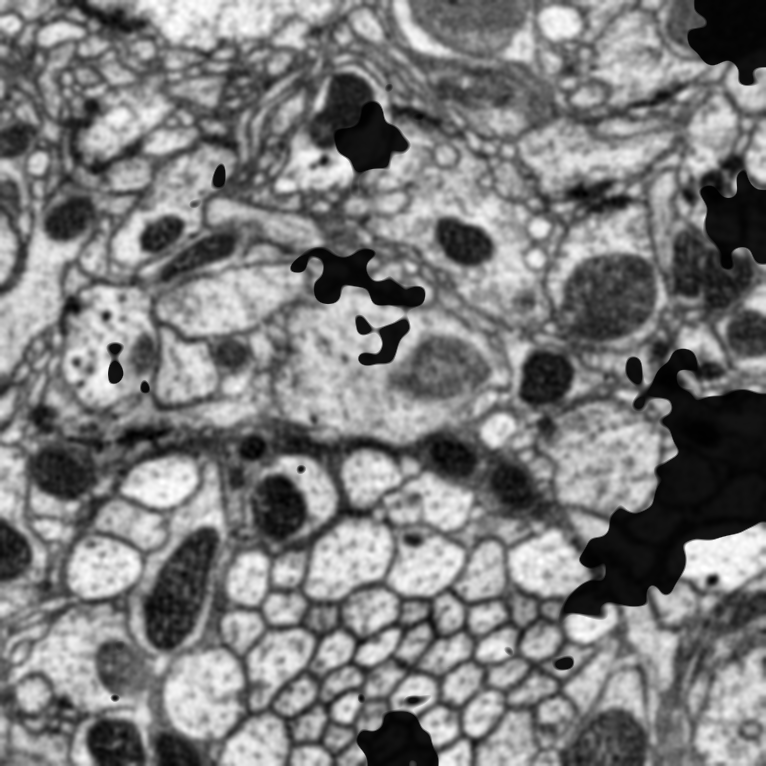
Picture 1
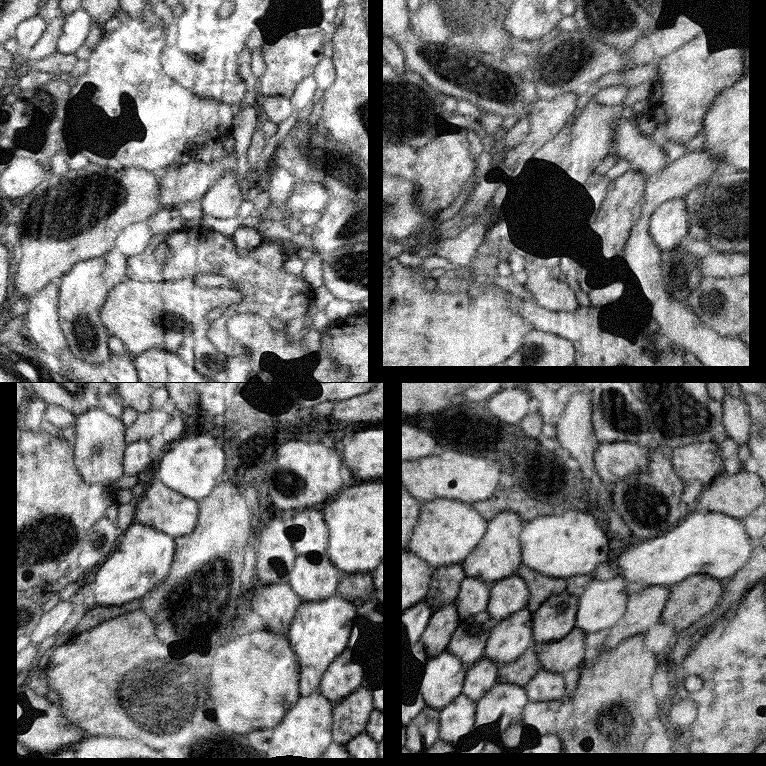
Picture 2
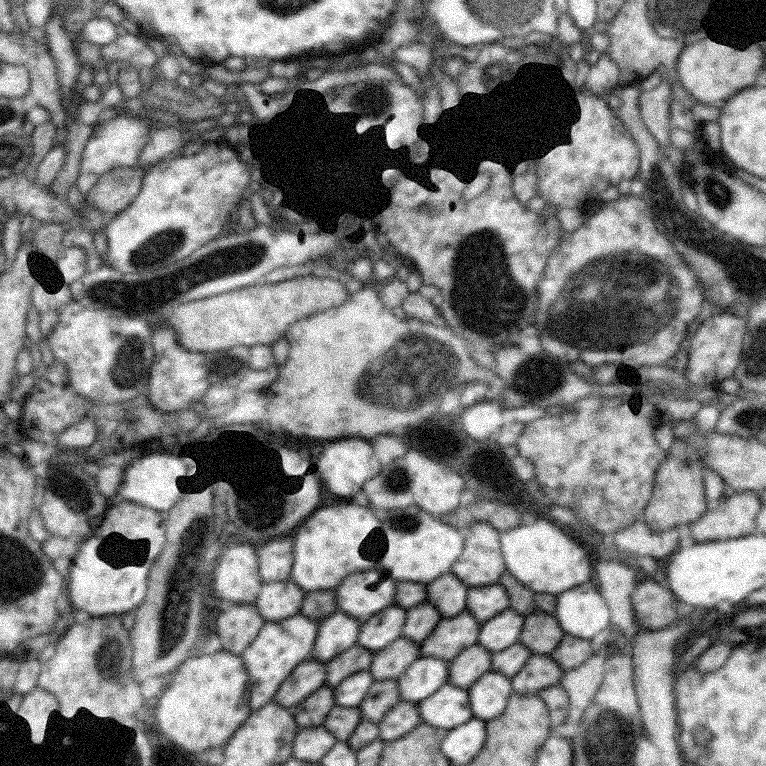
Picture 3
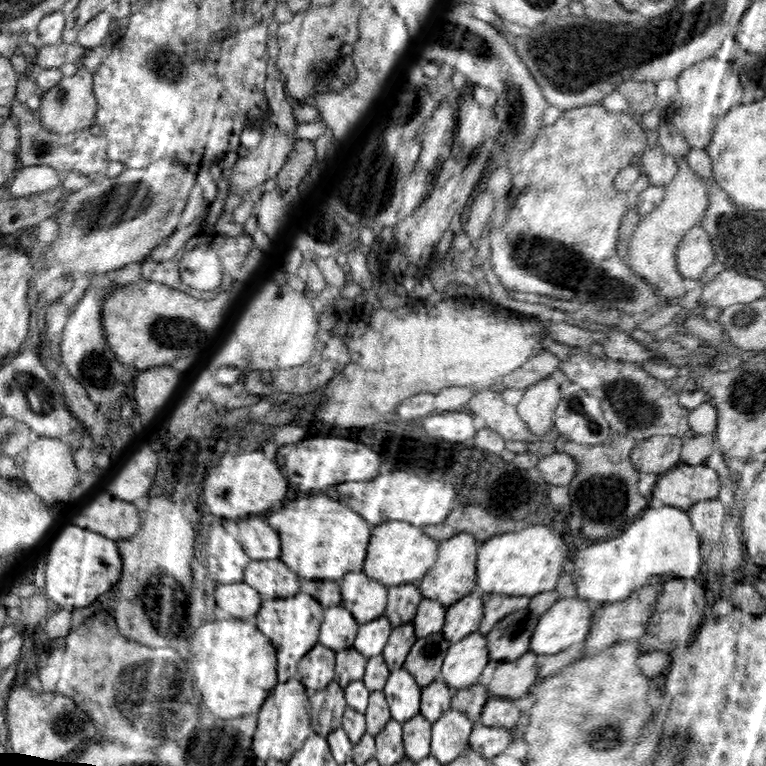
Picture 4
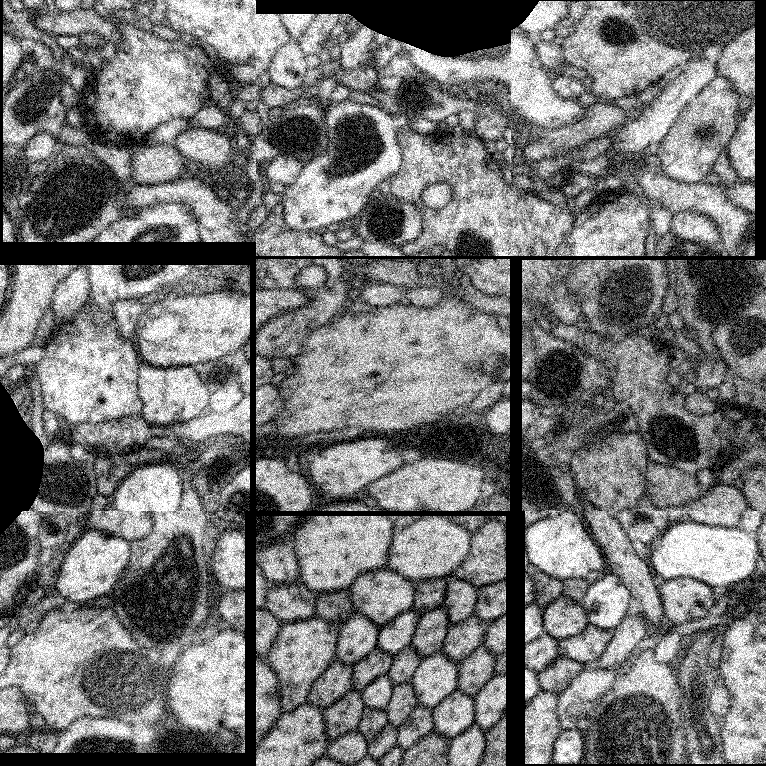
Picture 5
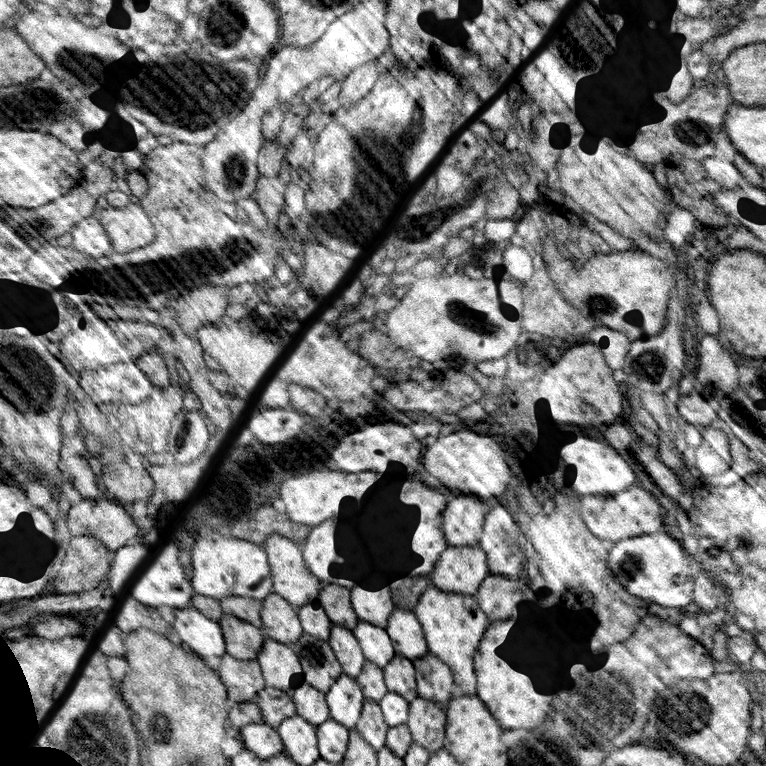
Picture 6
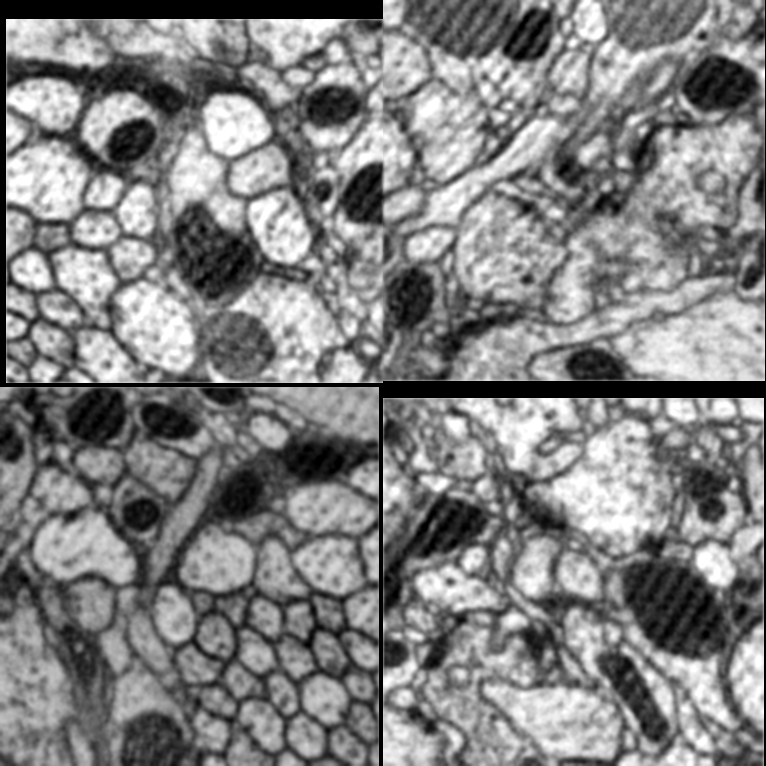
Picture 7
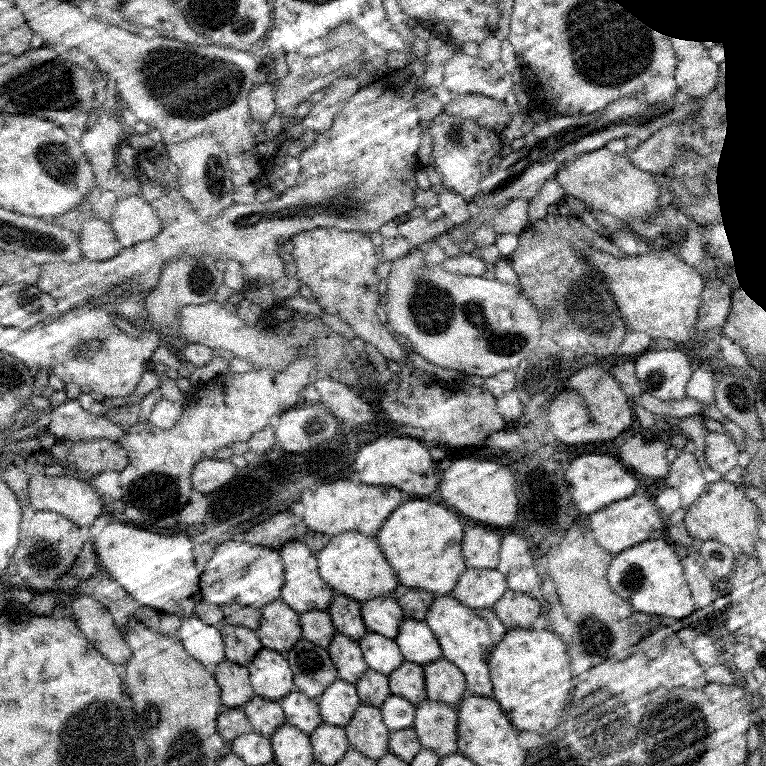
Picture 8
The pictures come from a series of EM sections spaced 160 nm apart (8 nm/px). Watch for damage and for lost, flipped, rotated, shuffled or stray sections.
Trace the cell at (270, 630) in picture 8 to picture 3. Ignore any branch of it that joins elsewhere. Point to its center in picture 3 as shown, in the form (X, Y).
(483, 603)

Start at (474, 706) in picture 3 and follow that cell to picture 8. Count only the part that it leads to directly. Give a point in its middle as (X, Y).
(294, 751)

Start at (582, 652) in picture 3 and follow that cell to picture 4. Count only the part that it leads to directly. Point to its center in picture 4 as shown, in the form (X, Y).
(506, 680)

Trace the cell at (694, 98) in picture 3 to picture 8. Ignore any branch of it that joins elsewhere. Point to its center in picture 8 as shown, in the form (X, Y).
(0, 26)

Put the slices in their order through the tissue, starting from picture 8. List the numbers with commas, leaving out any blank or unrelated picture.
8, 6, 4, 2, 7, 5, 1, 3

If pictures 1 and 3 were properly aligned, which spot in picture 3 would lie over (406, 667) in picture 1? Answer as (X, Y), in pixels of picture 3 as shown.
(413, 650)

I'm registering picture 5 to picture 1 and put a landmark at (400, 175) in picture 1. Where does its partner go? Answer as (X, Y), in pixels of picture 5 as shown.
(417, 196)

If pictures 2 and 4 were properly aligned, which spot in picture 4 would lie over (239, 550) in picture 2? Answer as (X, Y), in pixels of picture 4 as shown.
(185, 554)

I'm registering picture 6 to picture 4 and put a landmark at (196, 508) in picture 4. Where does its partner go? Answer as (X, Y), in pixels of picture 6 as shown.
(521, 491)

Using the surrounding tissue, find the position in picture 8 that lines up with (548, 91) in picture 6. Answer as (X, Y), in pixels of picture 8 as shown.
(565, 104)

